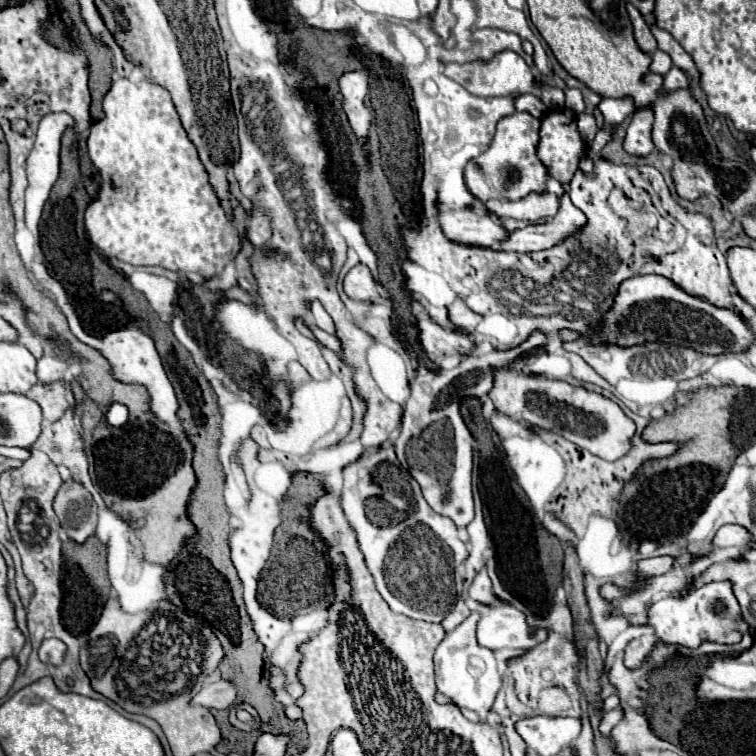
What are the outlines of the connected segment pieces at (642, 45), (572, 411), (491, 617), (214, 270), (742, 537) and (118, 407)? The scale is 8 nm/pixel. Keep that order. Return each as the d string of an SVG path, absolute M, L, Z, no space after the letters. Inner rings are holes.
M628 4L628 6L626 6L626 10L628 10L630 20L632 20L634 38L636 38L638 48L640 48L642 52L646 52L646 54L652 54L652 52L656 50L656 40L654 40L654 36L650 34L646 20L642 18L642 14L640 14L640 12L638 12L638 10L636 10L632 4Z
M492 368L492 374L494 386L488 396L496 410L504 412L512 420L526 420L532 426L552 430L604 460L618 460L624 456L624 452L628 452L628 440L634 434L634 422L622 414L622 408L616 402L560 380L520 376L502 368Z
M504 604L498 608L488 608L482 612L476 628L476 640L480 646L498 650L498 648L532 648L546 640L546 630L530 632L526 624L526 616Z
M118 78L104 96L104 118L90 128L88 154L104 182L98 198L86 208L84 224L90 242L108 258L118 258L134 266L162 266L172 272L212 278L214 274L222 274L224 266L234 260L236 248L240 248L240 230L246 228L248 240L254 244L260 244L268 236L268 218L262 212L248 214L242 208L234 208L232 220L224 216L208 184L208 174L196 156L196 148L192 148L184 128L180 128L172 98L158 84L148 80L132 84L126 78Z
M728 524L728 526L722 526L722 528L718 530L718 534L714 536L714 544L716 544L716 548L736 546L736 548L742 550L742 554L746 554L746 552L750 550L752 536L746 532L746 528Z
M112 404L112 408L106 414L106 420L108 420L108 426L120 428L120 424L126 424L128 420L128 410L122 404Z

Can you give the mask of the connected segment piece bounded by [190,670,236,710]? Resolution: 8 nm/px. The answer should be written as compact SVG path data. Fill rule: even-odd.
M218 670L208 675L202 685L202 690L190 700L190 704L200 704L206 708L218 708L218 710L230 708L234 704L236 688L232 688L232 684L228 684L222 677L220 680L215 678L213 675L216 671Z

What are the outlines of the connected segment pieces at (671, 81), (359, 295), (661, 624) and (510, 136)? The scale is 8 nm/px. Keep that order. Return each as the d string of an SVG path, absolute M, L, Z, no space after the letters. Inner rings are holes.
M674 66L674 68L664 76L660 94L662 94L662 92L674 92L674 90L678 90L678 88L688 88L688 78L686 78L686 74L684 74L680 68Z
M356 264L346 276L344 276L344 284L342 284L344 292L352 298L352 300L364 300L364 302L372 302L380 296L382 286L370 276L370 270L364 264Z
M712 582L698 586L694 592L684 594L682 598L676 596L664 596L662 600L654 602L648 610L648 632L636 640L632 640L626 646L626 666L638 668L642 660L650 654L650 650L656 646L656 642L666 644L682 644L688 648L696 648L702 644L702 640L722 642L722 644L736 644L740 642L742 634L740 628L744 626L740 616L740 606L736 604L736 598L732 596L732 584L728 582Z
M514 112L500 120L496 128L496 138L488 146L484 154L470 160L464 168L466 188L480 200L504 198L504 200L520 200L528 192L544 192L546 180L550 178L544 172L540 160L536 160L536 128L540 122L526 112Z

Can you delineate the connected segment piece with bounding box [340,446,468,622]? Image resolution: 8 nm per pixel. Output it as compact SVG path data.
M390 446L388 450L386 448L378 448L372 456L368 456L366 460L358 460L354 464L350 464L346 470L344 470L344 486L340 493L340 506L348 520L350 527L354 528L356 532L356 538L358 538L358 544L360 544L360 550L366 558L366 564L376 580L376 588L378 592L382 594L382 598L388 602L388 606L398 612L398 614L404 614L404 616L410 616L410 618L416 618L416 620L426 620L426 622L440 622L456 604L456 586L454 586L454 556L462 556L462 554L468 554L464 542L458 538L458 530L456 526L452 524L452 520L448 520L446 516L440 516L436 514L424 500L422 492L420 492L420 486L416 484L416 480L412 480L412 476L408 476L408 480L402 478L402 468L400 468L400 462L396 460L396 454L394 454L394 448Z

